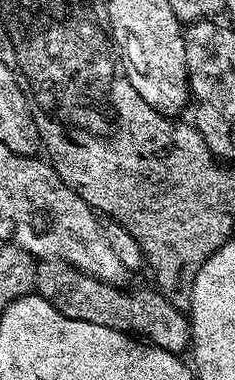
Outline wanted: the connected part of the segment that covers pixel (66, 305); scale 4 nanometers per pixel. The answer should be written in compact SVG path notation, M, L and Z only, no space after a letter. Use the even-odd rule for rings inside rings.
M58 259L48 260L43 266L37 273L38 296L44 297L69 319L81 319L85 323L97 323L101 327L120 329L128 335L138 335L170 353L182 354L190 346L191 322L188 314L178 313L171 306L174 304L160 294L122 293L114 284L99 281Z

